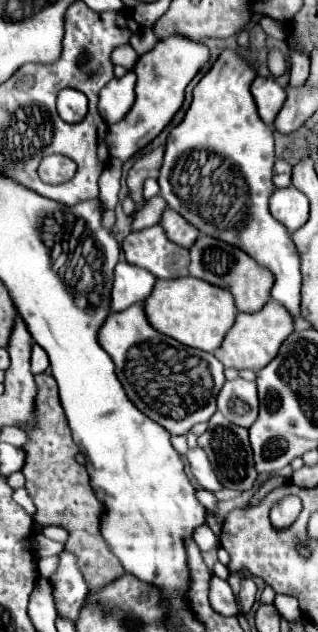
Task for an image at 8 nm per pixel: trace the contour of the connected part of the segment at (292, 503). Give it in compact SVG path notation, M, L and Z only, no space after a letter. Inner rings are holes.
M285 496L273 510L271 510L271 524L273 528L289 528L301 512L301 500L297 496Z

